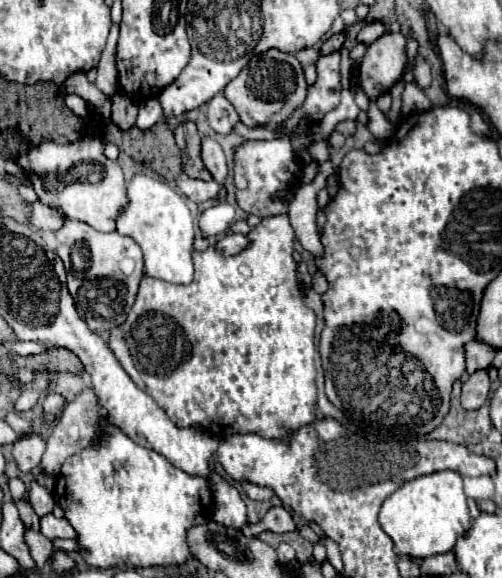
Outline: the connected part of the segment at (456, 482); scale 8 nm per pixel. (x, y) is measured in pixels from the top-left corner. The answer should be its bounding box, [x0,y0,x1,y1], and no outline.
[379,471,471,559]

